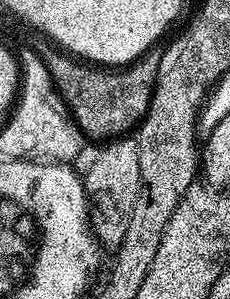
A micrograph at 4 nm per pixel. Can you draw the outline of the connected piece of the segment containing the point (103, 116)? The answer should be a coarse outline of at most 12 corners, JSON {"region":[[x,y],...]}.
{"region":[[42,50],[81,134],[115,140],[143,122],[153,51],[128,74],[87,70]]}

